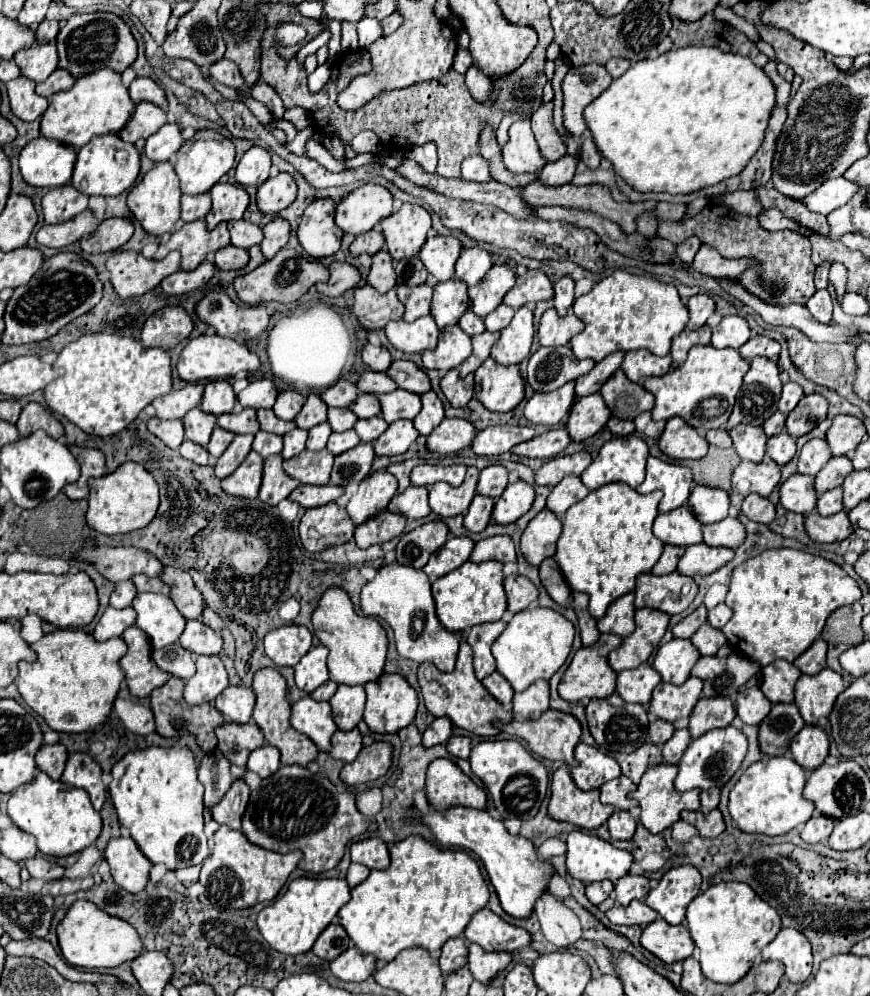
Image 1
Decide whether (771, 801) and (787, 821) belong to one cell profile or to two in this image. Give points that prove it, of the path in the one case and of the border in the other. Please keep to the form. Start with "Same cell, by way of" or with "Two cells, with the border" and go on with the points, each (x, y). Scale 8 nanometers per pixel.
Same cell, by way of (787, 820)

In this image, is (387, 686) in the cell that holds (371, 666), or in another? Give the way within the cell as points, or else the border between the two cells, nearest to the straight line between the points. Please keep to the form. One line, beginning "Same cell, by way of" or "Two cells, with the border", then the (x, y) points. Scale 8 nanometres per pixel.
Two cells, with the border (364, 685), (367, 685), (369, 682), (378, 682), (382, 678), (382, 675), (384, 673)

